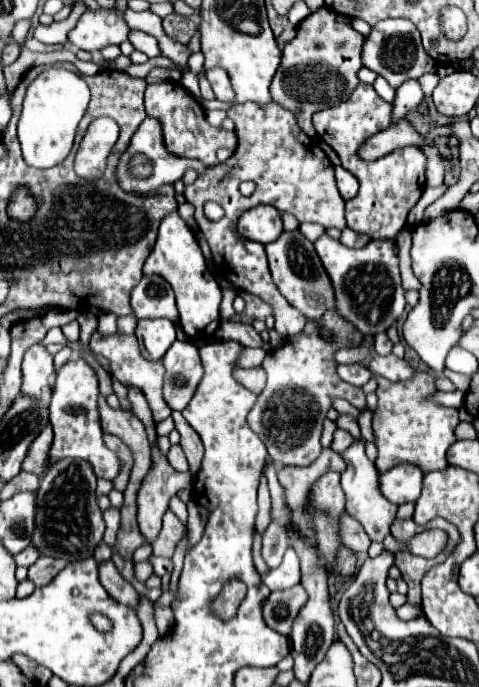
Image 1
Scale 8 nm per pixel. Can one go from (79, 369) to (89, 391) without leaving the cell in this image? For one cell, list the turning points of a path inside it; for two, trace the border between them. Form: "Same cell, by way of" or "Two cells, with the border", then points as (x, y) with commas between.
Same cell, by way of (82, 380)

